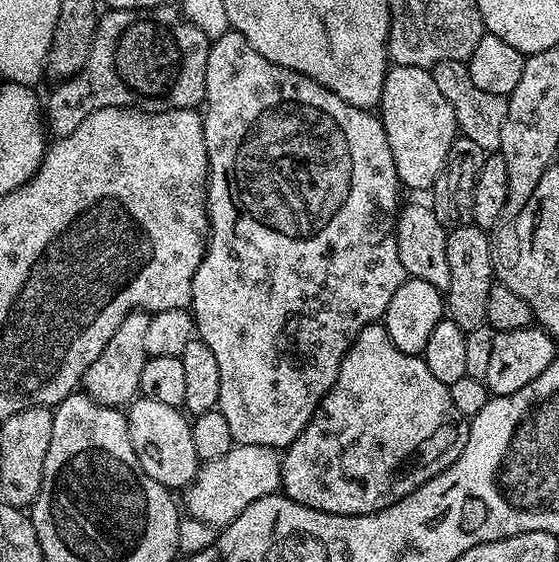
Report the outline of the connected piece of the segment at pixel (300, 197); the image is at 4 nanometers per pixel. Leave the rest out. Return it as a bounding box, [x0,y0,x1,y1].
[191,30,407,450]

